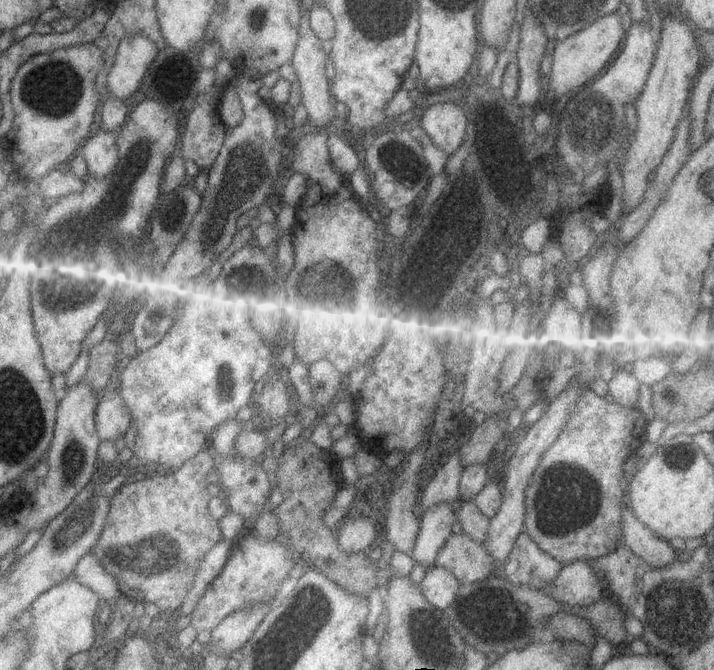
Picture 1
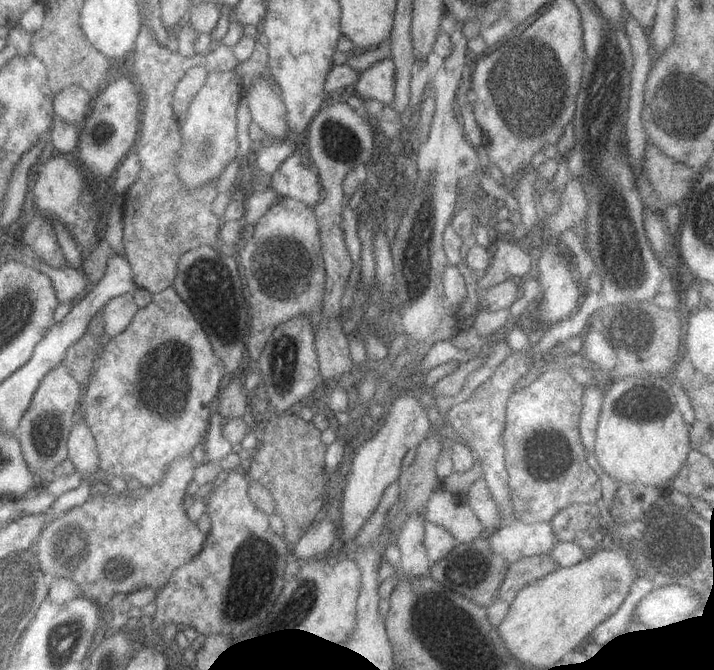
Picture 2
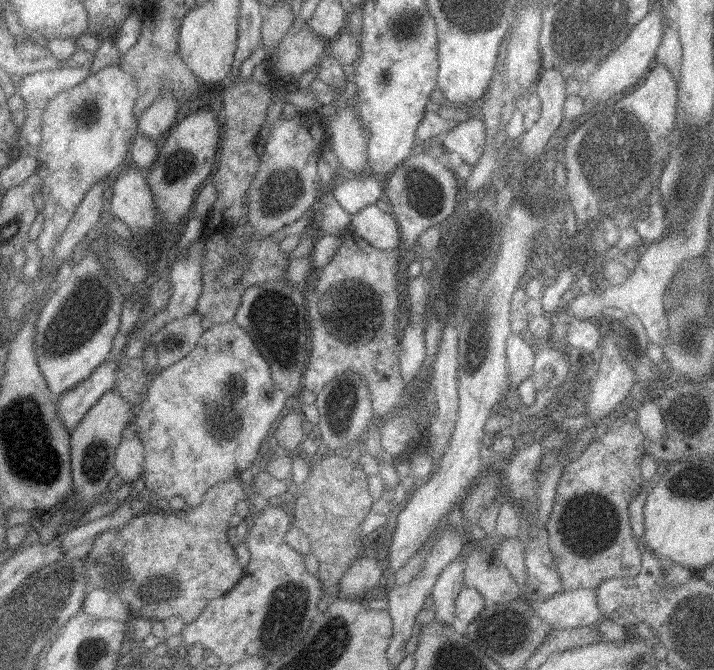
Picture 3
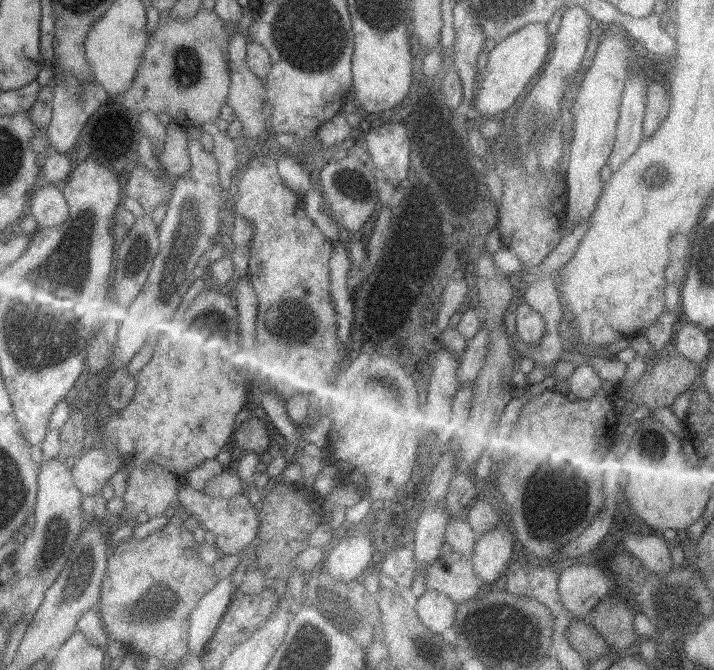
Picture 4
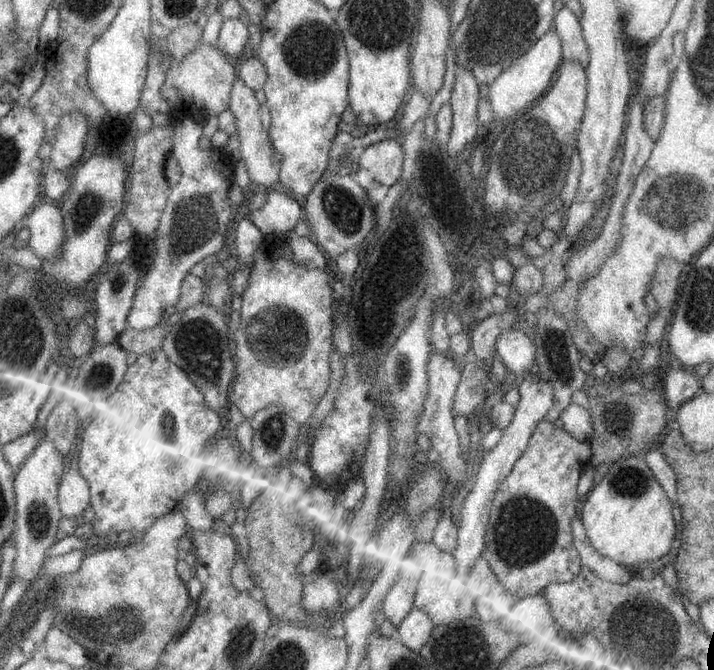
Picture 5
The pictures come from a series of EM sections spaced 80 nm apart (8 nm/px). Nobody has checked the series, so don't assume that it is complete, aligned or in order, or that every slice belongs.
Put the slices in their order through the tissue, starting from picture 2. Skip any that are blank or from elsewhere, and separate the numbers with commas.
2, 3, 5, 1, 4

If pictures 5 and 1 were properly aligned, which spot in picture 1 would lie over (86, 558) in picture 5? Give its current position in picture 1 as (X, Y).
(121, 490)

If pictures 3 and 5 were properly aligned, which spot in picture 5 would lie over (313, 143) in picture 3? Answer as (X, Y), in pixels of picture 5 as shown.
(228, 170)

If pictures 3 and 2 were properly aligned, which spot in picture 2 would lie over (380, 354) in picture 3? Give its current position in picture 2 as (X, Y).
(316, 307)

